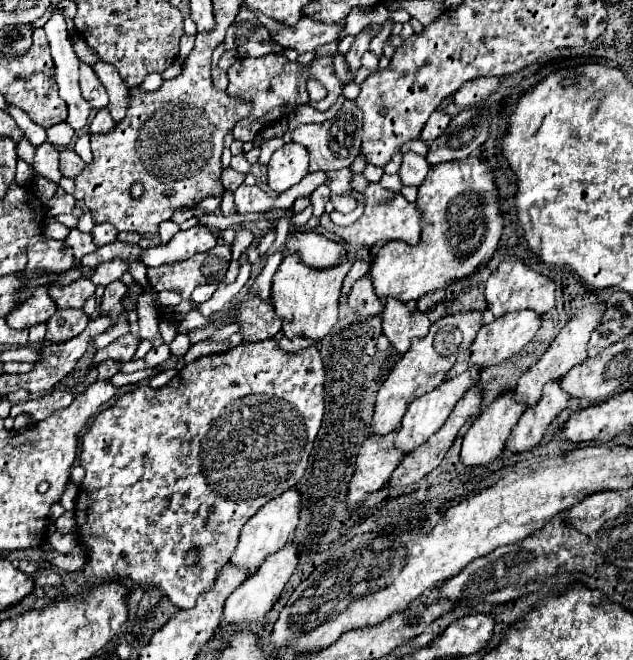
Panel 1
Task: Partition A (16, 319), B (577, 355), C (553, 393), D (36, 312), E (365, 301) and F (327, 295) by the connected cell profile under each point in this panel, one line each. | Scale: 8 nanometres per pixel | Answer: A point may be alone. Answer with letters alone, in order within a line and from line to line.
A D
B
C
E
F

